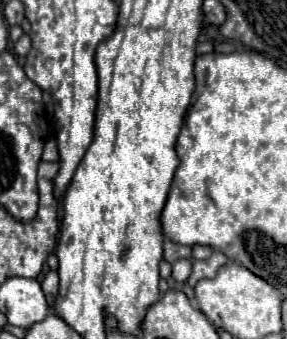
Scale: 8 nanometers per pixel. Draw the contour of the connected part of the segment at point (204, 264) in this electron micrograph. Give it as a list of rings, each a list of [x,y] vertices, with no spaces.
[[[213,252],[207,260],[193,260],[193,270],[191,270],[191,276],[187,280],[189,286],[195,286],[201,278],[215,278],[217,270],[227,262],[229,258],[223,256],[223,252]]]

